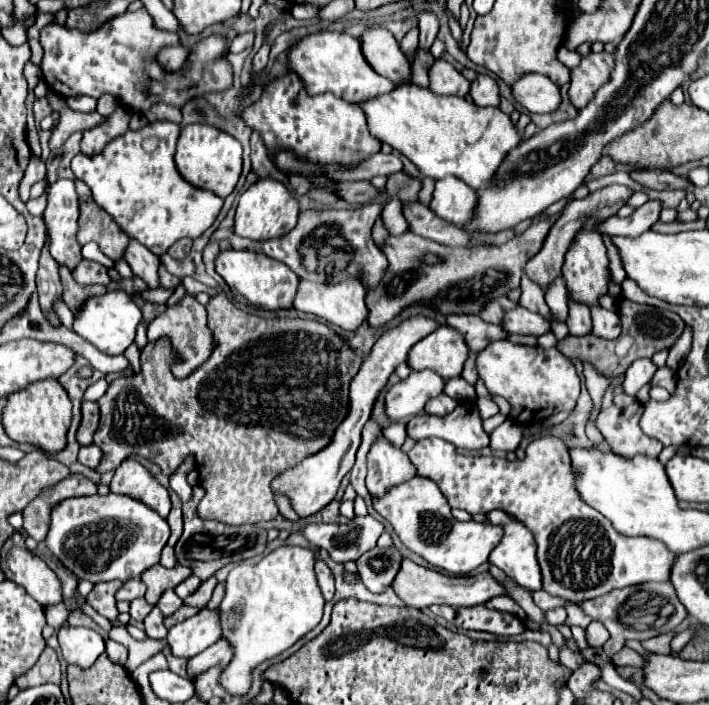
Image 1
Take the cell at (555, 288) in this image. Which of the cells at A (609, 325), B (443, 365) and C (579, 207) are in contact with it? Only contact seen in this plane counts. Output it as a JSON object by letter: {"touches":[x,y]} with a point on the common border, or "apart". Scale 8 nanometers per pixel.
{"A":"apart","B":"apart","C":{"touches":[552,281]}}

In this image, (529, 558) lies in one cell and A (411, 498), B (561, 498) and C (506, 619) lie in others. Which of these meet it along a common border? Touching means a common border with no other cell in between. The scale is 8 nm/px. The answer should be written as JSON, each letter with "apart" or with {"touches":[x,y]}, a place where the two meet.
{"A":{"touches":[500,539]},"B":{"touches":[532,536]},"C":"apart"}

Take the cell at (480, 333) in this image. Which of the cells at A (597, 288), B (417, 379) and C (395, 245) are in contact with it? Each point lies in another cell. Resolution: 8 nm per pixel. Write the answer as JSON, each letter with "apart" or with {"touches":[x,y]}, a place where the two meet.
{"A":"apart","B":"apart","C":{"touches":[463,313]}}

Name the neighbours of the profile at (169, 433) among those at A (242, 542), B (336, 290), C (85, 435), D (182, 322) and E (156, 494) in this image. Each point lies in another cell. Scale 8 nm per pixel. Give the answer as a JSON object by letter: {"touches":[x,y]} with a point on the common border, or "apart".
{"A":{"touches":[217,518]},"B":{"touches":[321,321]},"C":{"touches":[98,423]},"D":{"touches":[175,354]},"E":{"touches":[123,460]}}

